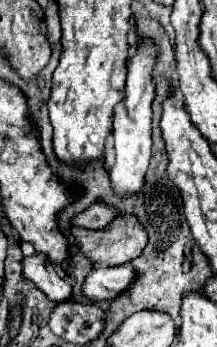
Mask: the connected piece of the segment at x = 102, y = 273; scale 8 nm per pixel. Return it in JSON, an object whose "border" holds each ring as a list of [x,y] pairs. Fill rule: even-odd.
{"border":[[[117,265],[117,267],[95,267],[89,271],[83,283],[83,295],[89,301],[103,301],[117,297],[123,289],[133,281],[133,265]]]}

